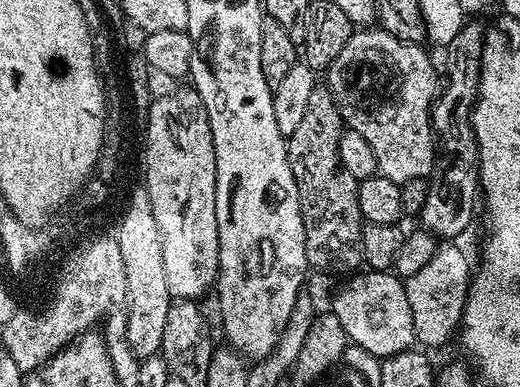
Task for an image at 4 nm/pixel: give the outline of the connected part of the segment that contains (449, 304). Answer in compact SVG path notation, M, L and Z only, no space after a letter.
M456 244L441 245L424 267L407 278L406 296L409 297L416 342L421 347L440 346L451 338L453 341L464 317L469 285L470 266L468 270L468 262Z

